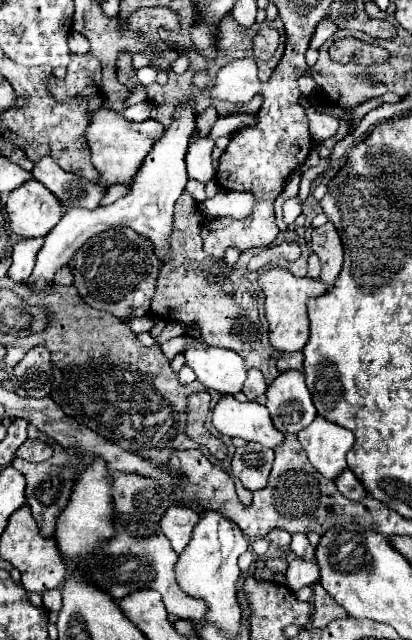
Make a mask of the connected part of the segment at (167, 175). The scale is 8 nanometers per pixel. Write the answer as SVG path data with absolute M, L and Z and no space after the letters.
M192 100L174 108L172 124L164 130L160 140L156 140L156 144L144 158L144 164L140 166L140 172L136 172L136 178L132 178L132 184L130 184L130 190L126 196L122 196L120 200L116 200L110 206L96 208L96 210L86 210L86 208L68 208L66 210L66 214L56 224L56 228L52 228L52 232L46 236L42 250L38 252L34 272L28 280L30 288L42 290L44 286L48 286L52 282L56 270L66 266L70 262L70 258L74 256L74 252L82 244L86 244L86 240L90 236L96 236L104 230L118 228L118 226L130 226L138 234L150 238L150 242L154 244L154 252L160 260L164 260L170 254L168 240L170 240L170 232L172 232L174 202L180 198L180 194L184 192L184 186L188 182L184 156L186 156L186 150L190 144L190 136L196 130L196 116L198 116L198 112L196 112Z

